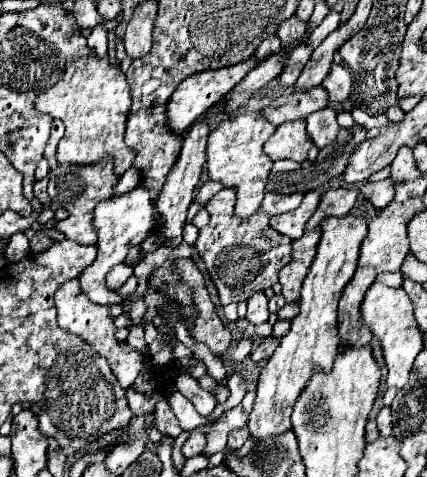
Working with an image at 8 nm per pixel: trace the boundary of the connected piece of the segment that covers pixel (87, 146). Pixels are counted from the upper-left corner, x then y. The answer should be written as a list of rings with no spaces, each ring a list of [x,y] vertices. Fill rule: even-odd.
[[[95,53],[89,57],[69,59],[61,81],[35,99],[35,109],[39,113],[47,113],[65,123],[65,137],[57,147],[59,163],[91,165],[111,155],[115,159],[115,173],[119,175],[133,165],[133,149],[129,149],[123,141],[129,105],[131,89],[119,63],[111,65],[109,57],[101,59]]]

